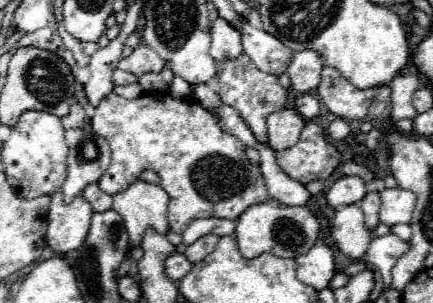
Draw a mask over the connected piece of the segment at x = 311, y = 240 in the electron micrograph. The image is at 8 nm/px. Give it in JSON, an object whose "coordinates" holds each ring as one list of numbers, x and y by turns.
{"coordinates":[[257,203,251,205,239,217,235,239,243,257,253,259,261,253,273,253,277,257,299,257,305,255,319,239,319,221,307,207,289,207,279,203]]}

